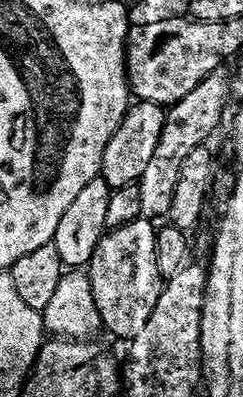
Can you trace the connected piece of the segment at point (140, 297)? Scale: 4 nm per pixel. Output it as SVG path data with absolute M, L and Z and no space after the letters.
M141 216L122 227L109 229L96 244L92 259L86 266L102 326L116 337L131 339L138 335L146 319L150 319L154 303L158 303L162 278L156 258L156 231L157 226Z

